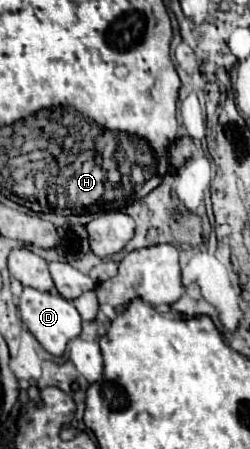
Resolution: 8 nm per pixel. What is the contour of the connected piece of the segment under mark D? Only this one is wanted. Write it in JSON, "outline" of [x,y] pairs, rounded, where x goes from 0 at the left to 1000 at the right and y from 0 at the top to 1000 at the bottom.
{"outline":[[[92,641],[92,655],[76,659],[76,704],[108,726],[108,735],[148,753],[148,762],[220,797],[252,793],[268,762],[324,744],[324,704],[300,677],[220,650],[156,650],[132,641]]]}

